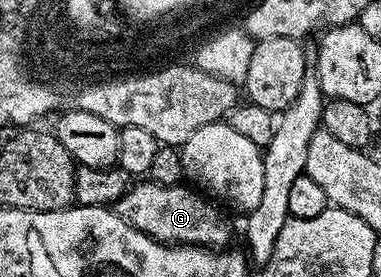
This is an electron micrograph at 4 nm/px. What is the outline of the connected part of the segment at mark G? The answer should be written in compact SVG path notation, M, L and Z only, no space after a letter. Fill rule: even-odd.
M132 183L127 192L113 204L113 211L122 220L129 222L129 226L160 240L162 244L197 244L212 250L223 250L230 245L227 243L231 240L231 228L206 195L198 191L189 192L182 183L146 183Z

